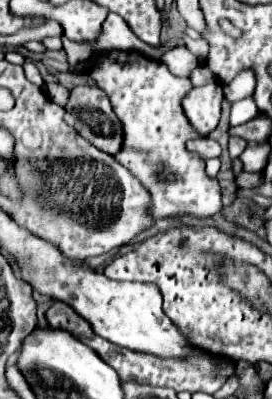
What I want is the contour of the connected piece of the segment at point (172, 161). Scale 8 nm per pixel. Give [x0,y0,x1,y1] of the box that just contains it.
[89,50,221,218]

